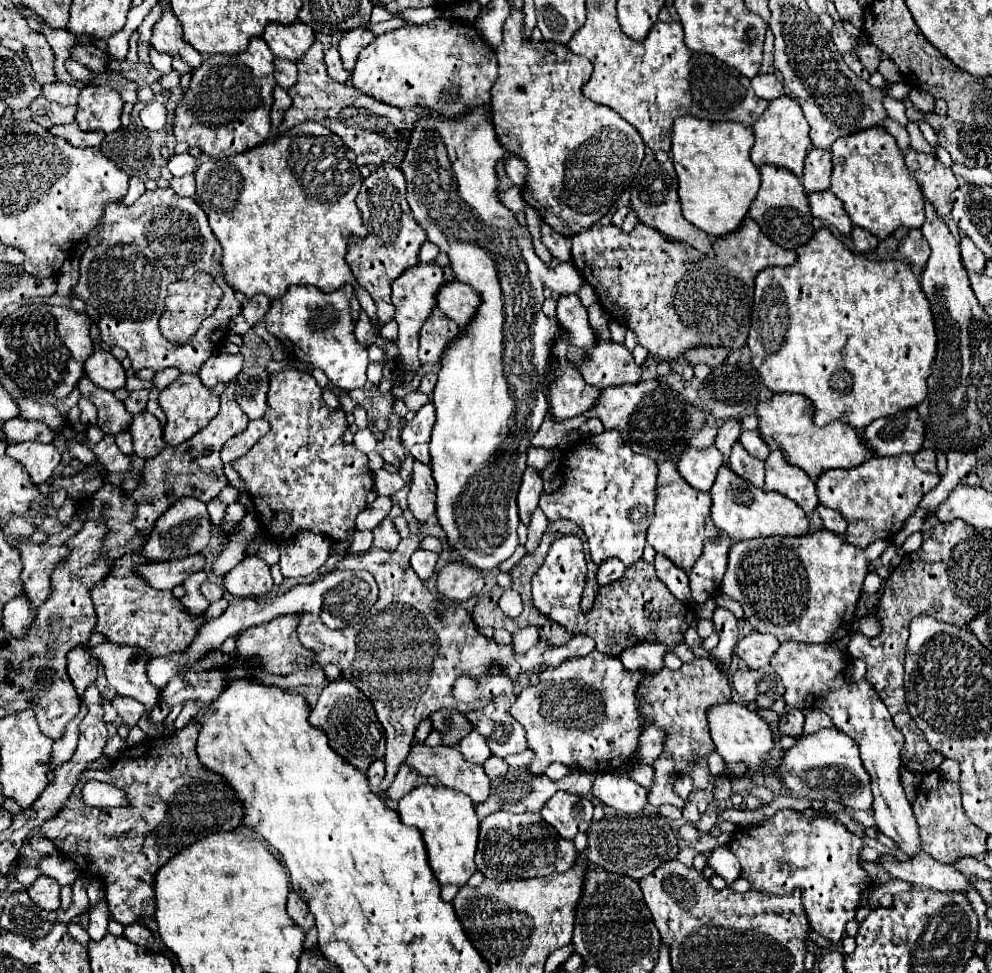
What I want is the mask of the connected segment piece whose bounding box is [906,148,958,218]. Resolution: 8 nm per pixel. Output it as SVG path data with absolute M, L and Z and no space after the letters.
M916 150L906 152L906 166L912 174L922 184L922 194L934 204L936 212L944 218L950 210L950 194L958 188L958 180L954 178L954 172L942 162L932 156L932 154L922 154Z

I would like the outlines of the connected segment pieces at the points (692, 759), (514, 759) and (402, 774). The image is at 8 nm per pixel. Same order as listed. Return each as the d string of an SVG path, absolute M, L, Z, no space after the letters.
M718 608L712 616L716 624L716 632L720 634L720 642L714 650L710 650L710 658L694 658L688 664L682 664L680 670L662 668L654 674L644 674L638 684L638 700L640 700L640 716L646 724L658 726L664 730L664 754L674 760L674 768L678 776L690 776L696 790L706 790L710 784L708 772L708 756L716 750L710 728L708 728L708 710L716 704L726 704L732 700L730 688L730 662L734 646L738 644L738 626L736 616Z
M528 748L528 750L524 750L524 752L520 752L520 754L516 754L516 756L510 756L510 758L506 758L506 762L510 764L510 766L528 766L530 762L534 760L534 752Z
M400 764L392 786L386 790L386 802L398 802L404 794L410 794L416 780L418 780L418 772L410 770L410 766L406 764Z

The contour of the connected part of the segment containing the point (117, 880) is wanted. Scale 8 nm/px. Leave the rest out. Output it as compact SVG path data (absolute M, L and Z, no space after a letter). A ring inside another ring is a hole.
M188 724L186 728L158 738L146 738L140 744L126 748L114 766L108 770L84 770L74 786L72 794L64 802L64 806L56 812L54 818L46 820L40 828L40 834L56 844L58 852L68 856L86 878L100 880L106 890L106 900L110 906L110 914L116 922L128 926L138 920L138 916L152 916L154 914L154 888L152 880L160 866L164 866L174 854L182 848L214 834L214 832L230 832L242 822L242 806L234 798L234 792L218 774L210 774L196 756L196 738L198 738L198 724ZM86 780L100 780L112 784L126 792L126 806L116 808L90 808L82 802L80 790Z

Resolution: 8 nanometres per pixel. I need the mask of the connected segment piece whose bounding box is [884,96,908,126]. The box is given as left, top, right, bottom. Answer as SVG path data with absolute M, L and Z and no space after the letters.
M886 96L886 98L884 98L884 108L886 108L886 112L888 112L888 116L890 116L892 120L896 120L896 122L900 122L900 124L904 126L908 124L908 118L906 118L906 114L904 114L904 106L902 106L900 100L894 100L894 98Z

